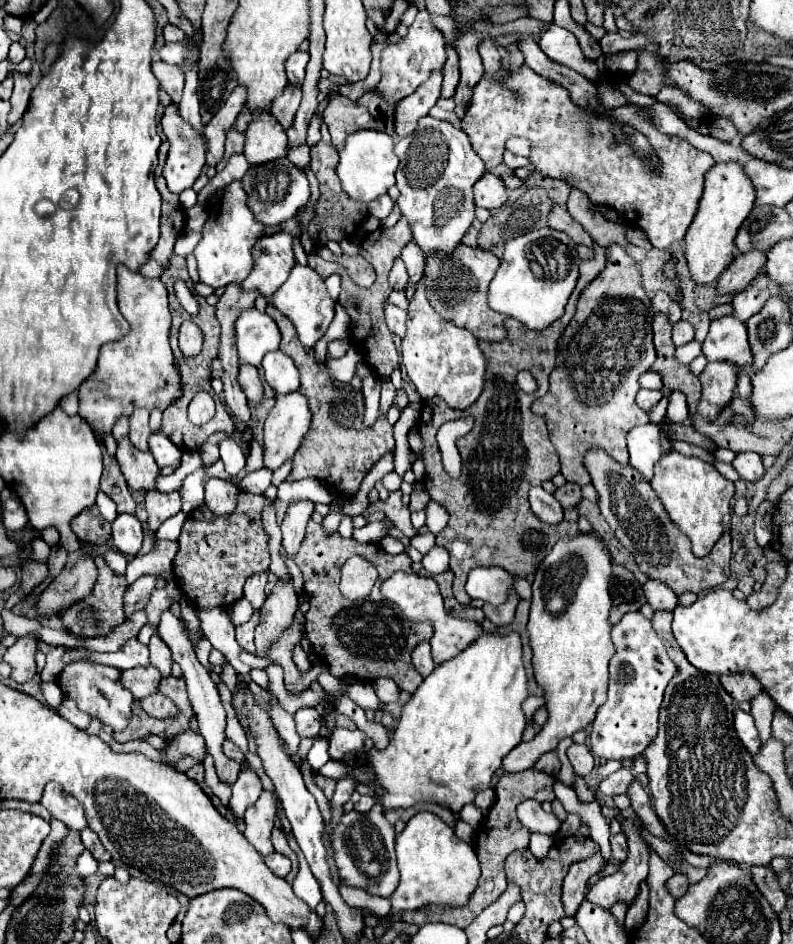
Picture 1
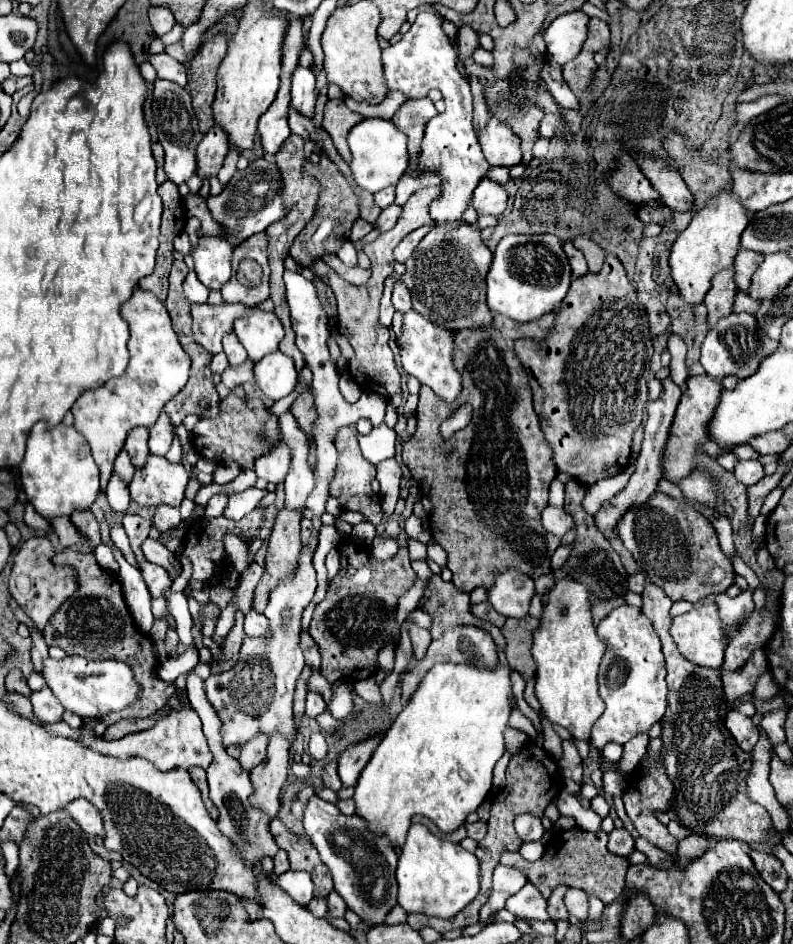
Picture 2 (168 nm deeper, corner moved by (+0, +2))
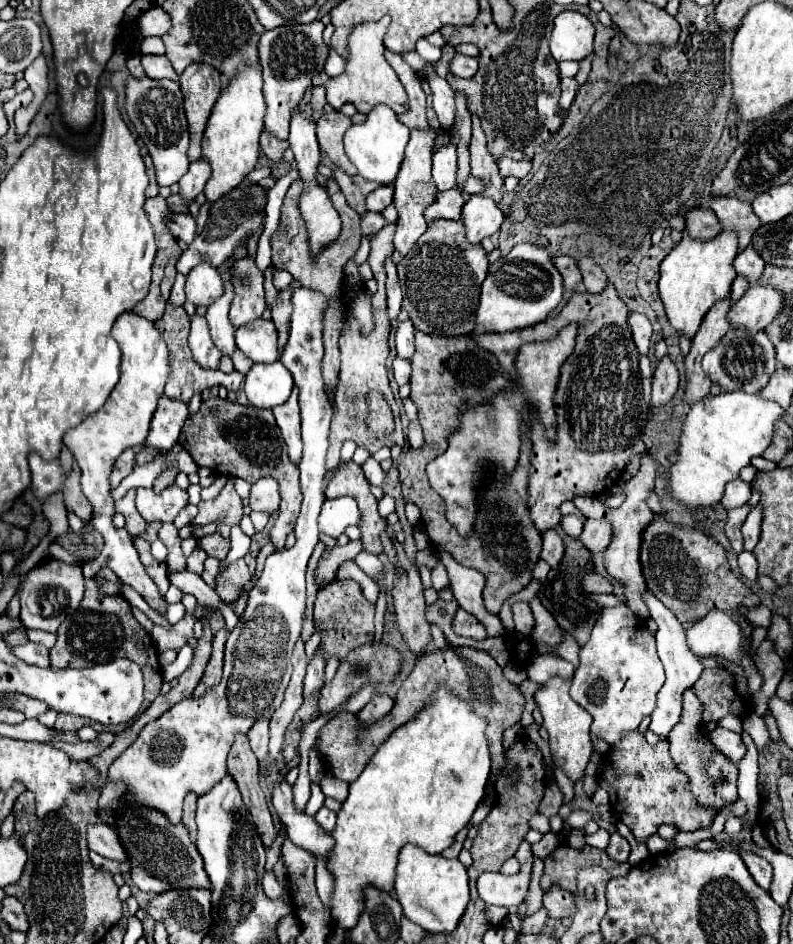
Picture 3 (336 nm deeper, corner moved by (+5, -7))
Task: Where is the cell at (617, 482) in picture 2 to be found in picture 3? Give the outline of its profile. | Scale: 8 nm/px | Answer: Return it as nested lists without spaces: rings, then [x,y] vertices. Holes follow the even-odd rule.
[[[572,514],[572,516],[562,516],[562,528],[564,528],[564,532],[566,534],[570,534],[570,536],[574,536],[574,538],[578,538],[580,534],[582,534],[582,526],[584,526],[584,520],[580,518],[580,516],[576,516],[576,514]]]

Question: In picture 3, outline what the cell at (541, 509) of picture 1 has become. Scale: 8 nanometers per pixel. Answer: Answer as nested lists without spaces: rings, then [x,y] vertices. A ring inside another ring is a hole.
[[[554,528],[544,530],[542,532],[542,540],[544,540],[542,560],[546,560],[554,568],[562,560],[562,556],[564,556],[564,542],[562,542],[560,534]]]

